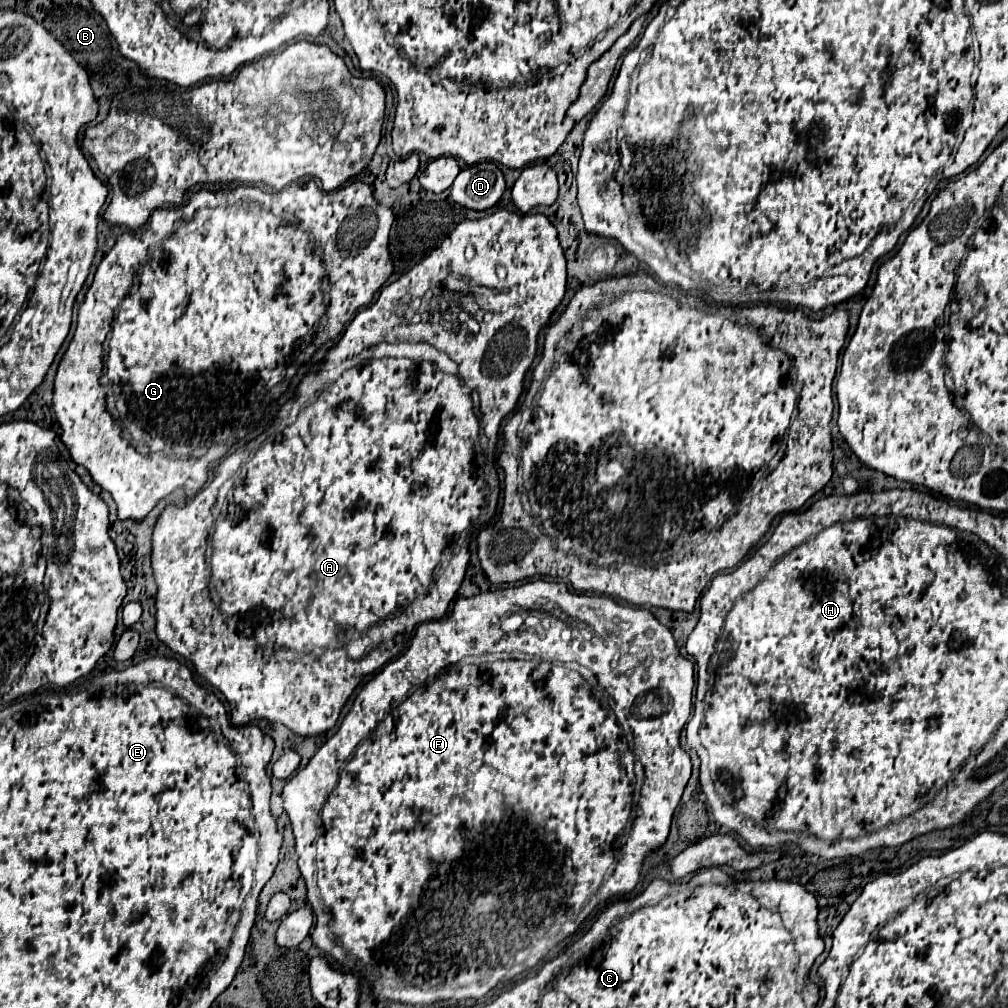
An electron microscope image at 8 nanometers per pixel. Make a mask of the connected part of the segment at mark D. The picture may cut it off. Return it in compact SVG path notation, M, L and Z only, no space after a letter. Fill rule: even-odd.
M484 161L462 169L452 183L452 199L468 209L486 211L498 203L506 189L504 175L496 163Z

